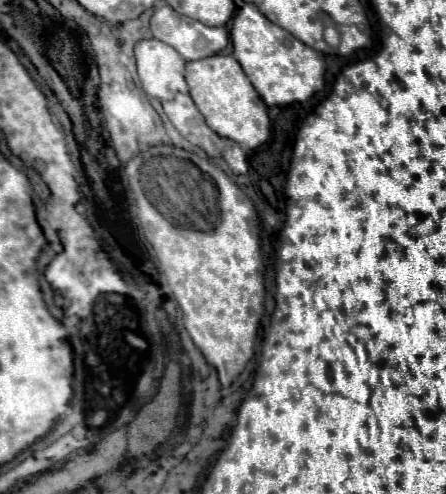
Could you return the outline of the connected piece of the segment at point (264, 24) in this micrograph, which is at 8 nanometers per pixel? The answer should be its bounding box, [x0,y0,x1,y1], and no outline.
[231,4,325,106]

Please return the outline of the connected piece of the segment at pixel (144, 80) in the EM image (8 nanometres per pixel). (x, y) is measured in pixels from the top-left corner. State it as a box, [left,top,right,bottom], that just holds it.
[135,38,187,102]

